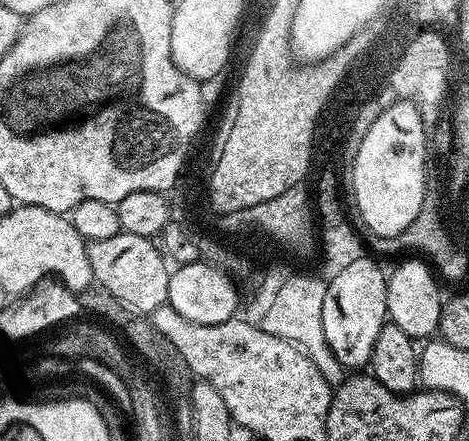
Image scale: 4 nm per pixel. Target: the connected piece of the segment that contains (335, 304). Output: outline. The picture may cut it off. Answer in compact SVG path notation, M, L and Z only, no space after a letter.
M370 256L353 261L344 272L340 272L335 278L329 279L326 283L323 302L323 326L324 337L328 347L336 356L336 360L345 367L347 371L354 372L365 367L372 356L372 348L376 344L376 336L380 328L386 325L388 315L386 313L386 279L387 275L373 262L375 259Z

